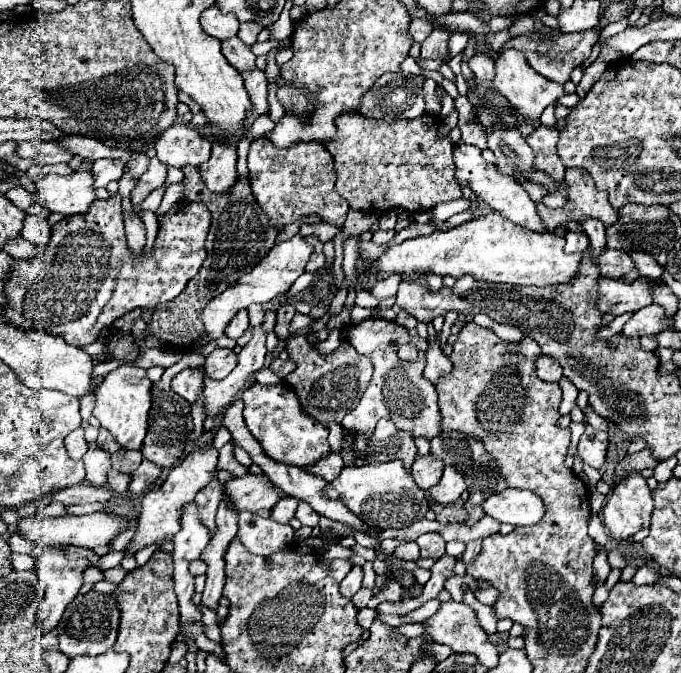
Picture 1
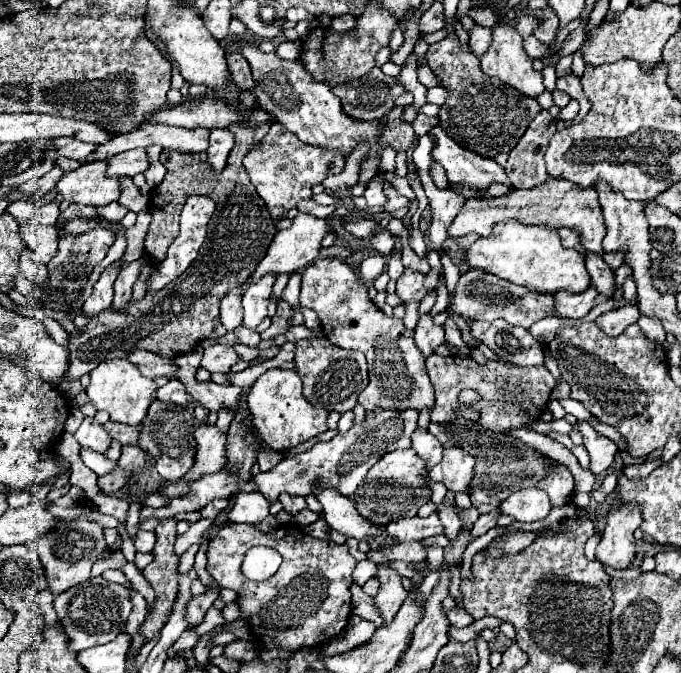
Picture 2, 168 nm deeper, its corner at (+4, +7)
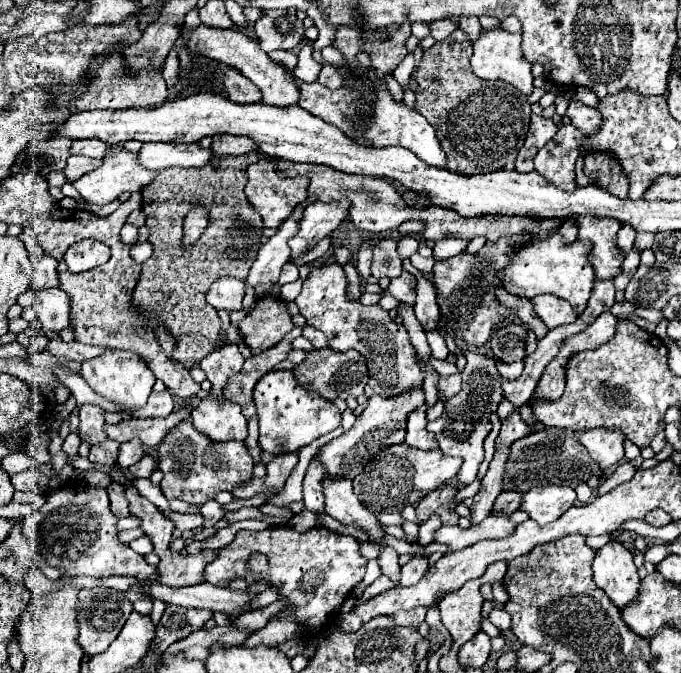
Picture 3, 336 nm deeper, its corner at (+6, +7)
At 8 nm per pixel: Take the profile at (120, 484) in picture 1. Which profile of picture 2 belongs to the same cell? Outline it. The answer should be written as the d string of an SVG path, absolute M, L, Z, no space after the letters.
M82 448L80 458L82 458L82 462L84 462L92 472L96 472L96 476L102 476L104 472L110 472L110 470L116 466L116 462L108 460L104 454L92 452L92 450L88 450L88 448Z

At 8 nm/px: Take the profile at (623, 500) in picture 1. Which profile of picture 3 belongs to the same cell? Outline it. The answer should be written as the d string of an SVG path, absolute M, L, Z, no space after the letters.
M612 538L602 546L592 560L594 582L608 594L616 608L624 608L634 596L638 596L640 578L632 560L632 552L618 540Z

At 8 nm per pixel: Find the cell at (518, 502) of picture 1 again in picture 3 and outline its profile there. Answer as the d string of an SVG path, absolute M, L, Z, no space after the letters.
M540 486L522 494L520 510L538 524L548 524L564 514L576 500L576 492L566 486Z

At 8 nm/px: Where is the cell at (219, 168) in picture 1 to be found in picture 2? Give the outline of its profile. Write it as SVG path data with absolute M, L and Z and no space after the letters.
M212 130L210 132L210 148L208 148L208 162L212 164L214 172L222 172L226 166L226 158L234 146L234 134L230 130Z

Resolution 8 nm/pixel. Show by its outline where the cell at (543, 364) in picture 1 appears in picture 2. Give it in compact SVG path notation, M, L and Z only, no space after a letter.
M504 320L470 322L474 338L484 342L494 354L516 366L544 364L542 344L524 328L508 326Z

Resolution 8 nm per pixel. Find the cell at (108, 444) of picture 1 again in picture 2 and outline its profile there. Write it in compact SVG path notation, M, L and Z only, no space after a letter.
M112 420L106 422L104 428L106 428L106 432L108 432L114 440L122 442L124 446L126 446L126 444L138 444L140 428L130 428L130 426L124 426L124 424L118 424L118 422L112 422Z

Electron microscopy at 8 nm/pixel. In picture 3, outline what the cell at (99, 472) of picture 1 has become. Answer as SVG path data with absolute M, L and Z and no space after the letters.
M84 404L80 408L80 426L78 434L88 444L100 444L108 436L104 432L104 410L96 404Z

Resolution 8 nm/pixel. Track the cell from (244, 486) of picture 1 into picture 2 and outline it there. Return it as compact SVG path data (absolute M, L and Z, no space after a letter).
M374 408L366 412L364 422L354 424L346 434L338 434L330 442L318 442L312 450L304 454L284 458L270 472L260 472L258 476L254 476L254 482L270 502L278 500L280 492L308 496L314 492L314 484L318 484L320 488L334 488L344 496L352 496L352 492L364 480L368 468L384 454L398 448L410 448L410 436L418 426L416 420L418 412L414 412L412 408L406 412Z

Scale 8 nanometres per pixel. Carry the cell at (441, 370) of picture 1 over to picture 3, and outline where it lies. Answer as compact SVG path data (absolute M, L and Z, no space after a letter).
M418 276L414 312L416 312L416 318L426 332L436 330L436 324L440 318L440 310L436 304L436 290L434 290L432 282L428 282L424 276Z

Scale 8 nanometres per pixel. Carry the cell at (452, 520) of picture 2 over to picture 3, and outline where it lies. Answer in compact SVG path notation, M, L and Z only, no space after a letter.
M475 480L472 485L467 485L456 494L455 500L462 502L464 499L473 498L481 488L481 481Z

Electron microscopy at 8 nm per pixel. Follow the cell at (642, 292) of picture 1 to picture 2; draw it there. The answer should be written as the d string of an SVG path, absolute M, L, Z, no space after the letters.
M590 286L582 294L556 292L554 294L554 314L560 318L584 318L596 304L606 302L608 298L598 296L596 288Z

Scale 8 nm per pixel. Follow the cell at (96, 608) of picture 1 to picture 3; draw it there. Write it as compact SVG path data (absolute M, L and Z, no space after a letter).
M96 586L96 588L82 588L78 592L76 610L78 610L76 620L78 620L78 628L80 628L78 644L86 654L94 656L94 654L100 654L104 648L108 648L110 642L120 634L122 626L126 624L128 616L132 614L132 602L124 596L124 592L120 592L116 588Z

